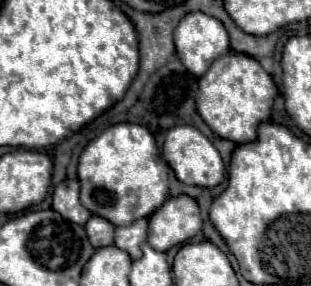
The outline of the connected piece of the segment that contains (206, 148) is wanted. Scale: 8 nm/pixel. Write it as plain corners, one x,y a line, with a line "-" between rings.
177,125
169,129
163,145
163,157
169,167
175,171
175,177
185,185
199,185
199,187
215,187
225,177
225,165
219,151
213,143
193,125

